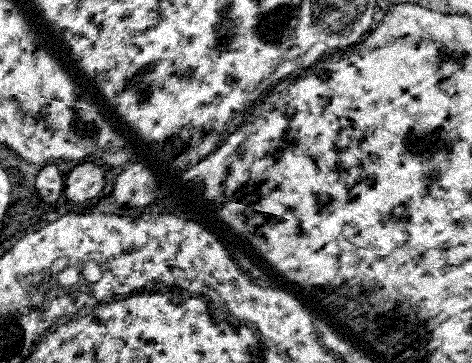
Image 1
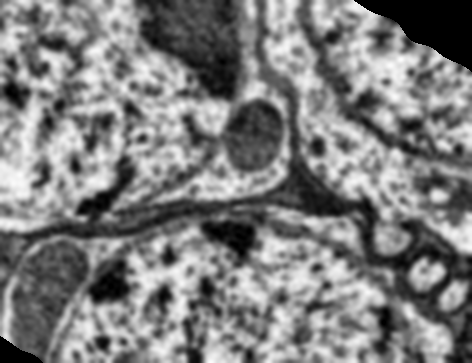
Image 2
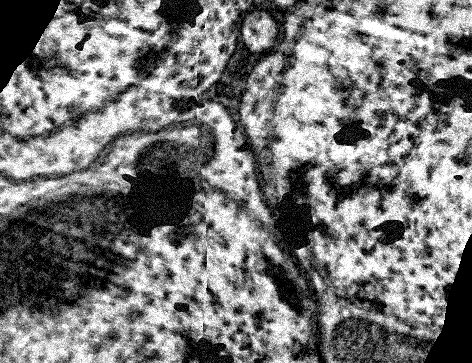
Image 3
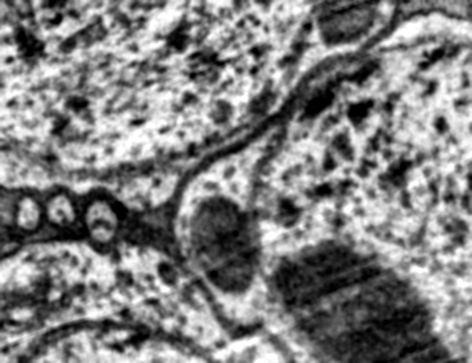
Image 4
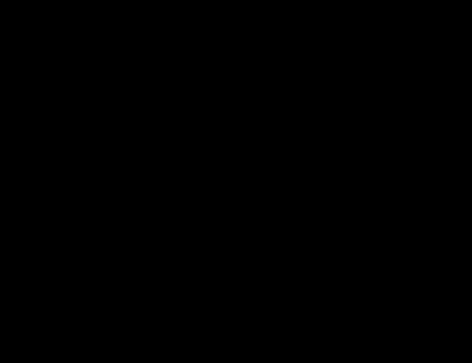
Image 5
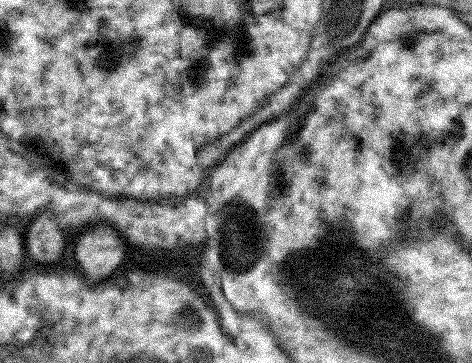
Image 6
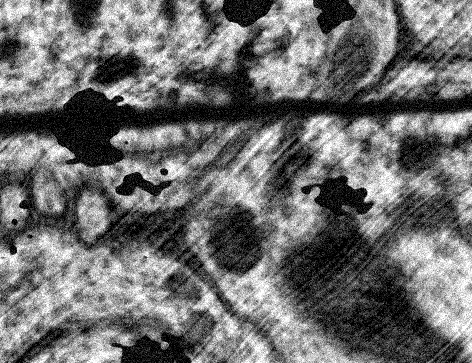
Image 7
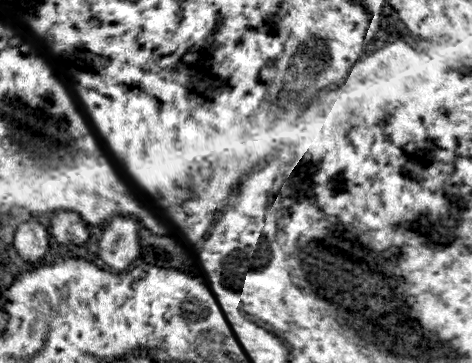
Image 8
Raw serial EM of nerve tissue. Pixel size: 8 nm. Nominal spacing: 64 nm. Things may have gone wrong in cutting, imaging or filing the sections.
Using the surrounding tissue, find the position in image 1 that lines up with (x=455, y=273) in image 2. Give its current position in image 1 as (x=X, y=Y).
(x=61, y=204)

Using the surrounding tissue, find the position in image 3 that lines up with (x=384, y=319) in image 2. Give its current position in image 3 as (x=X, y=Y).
(x=341, y=14)

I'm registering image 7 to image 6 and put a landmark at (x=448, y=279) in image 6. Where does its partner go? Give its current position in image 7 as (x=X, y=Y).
(x=453, y=274)

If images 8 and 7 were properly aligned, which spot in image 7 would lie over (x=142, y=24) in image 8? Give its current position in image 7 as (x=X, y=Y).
(x=177, y=40)

